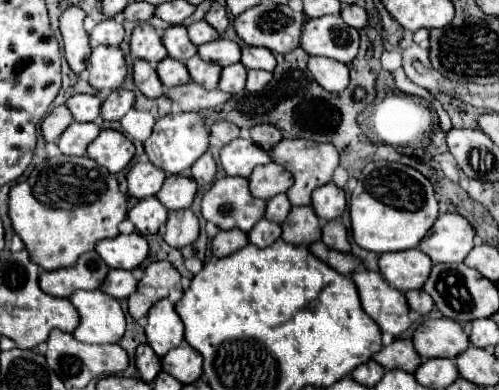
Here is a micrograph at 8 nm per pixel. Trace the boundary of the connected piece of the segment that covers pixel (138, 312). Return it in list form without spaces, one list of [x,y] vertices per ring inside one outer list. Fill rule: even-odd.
[[[150,262],[144,270],[144,278],[138,282],[136,292],[128,298],[128,312],[134,320],[140,320],[148,314],[150,306],[156,304],[162,296],[168,296],[172,288],[180,284],[180,272],[168,262]]]

